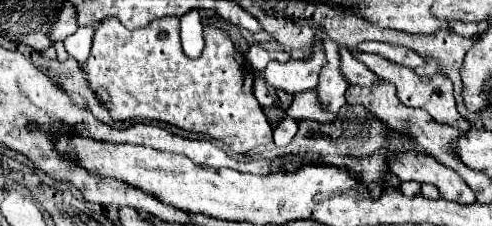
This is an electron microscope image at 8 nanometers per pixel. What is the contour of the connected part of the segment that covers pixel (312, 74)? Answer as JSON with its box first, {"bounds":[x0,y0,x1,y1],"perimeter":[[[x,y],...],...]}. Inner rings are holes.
{"bounds":[255,40,325,94],"perimeter":[[[315,40],[311,46],[311,56],[305,60],[289,60],[285,64],[281,62],[269,62],[265,70],[255,72],[263,76],[273,88],[281,88],[289,94],[299,94],[313,90],[319,82],[319,72],[325,64],[325,52],[323,52],[323,40]]]}

